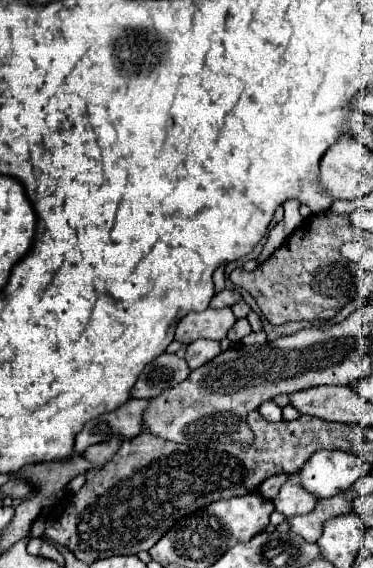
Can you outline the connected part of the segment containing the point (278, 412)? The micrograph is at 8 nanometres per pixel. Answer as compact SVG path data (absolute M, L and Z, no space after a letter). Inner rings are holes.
M264 402L258 410L268 422L280 422L282 420L282 408L276 402Z

